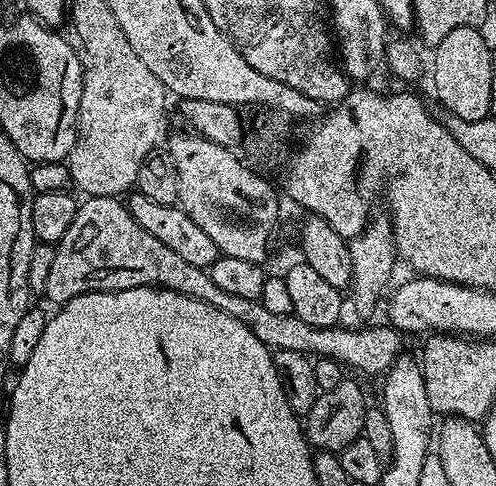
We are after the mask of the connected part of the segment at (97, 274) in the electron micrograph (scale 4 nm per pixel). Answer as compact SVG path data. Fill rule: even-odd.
M87 197L84 202L84 205L82 202L76 208L69 231L65 231L65 235L57 242L45 290L45 297L54 303L66 303L86 293L162 287L189 299L209 303L225 311L225 315L233 315L233 319L245 323L245 327L249 327L249 331L253 331L253 335L257 335L257 339L261 339L261 343L265 343L272 351L284 349L314 355L316 358L329 357L348 370L360 369L363 373L378 375L386 374L401 355L402 349L399 348L404 338L398 329L382 329L377 323L362 329L318 329L297 319L294 313L277 315L267 310L259 300L240 299L238 295L229 295L229 291L221 291L221 287L213 283L208 270L193 267L193 263L181 259L177 251L169 251L161 239L153 239L153 235L149 235L149 231L145 231L145 227L133 219L120 198Z

